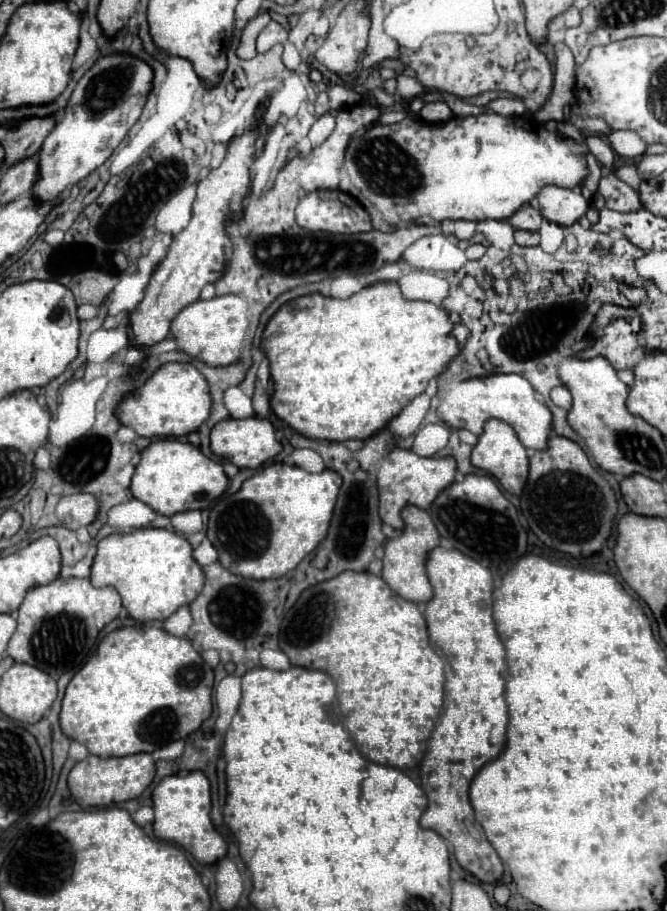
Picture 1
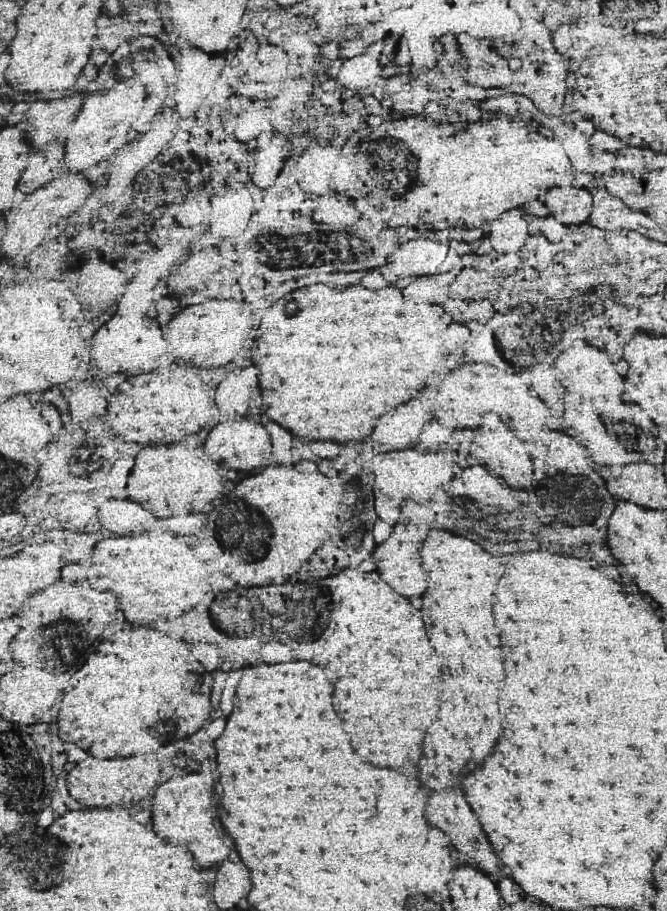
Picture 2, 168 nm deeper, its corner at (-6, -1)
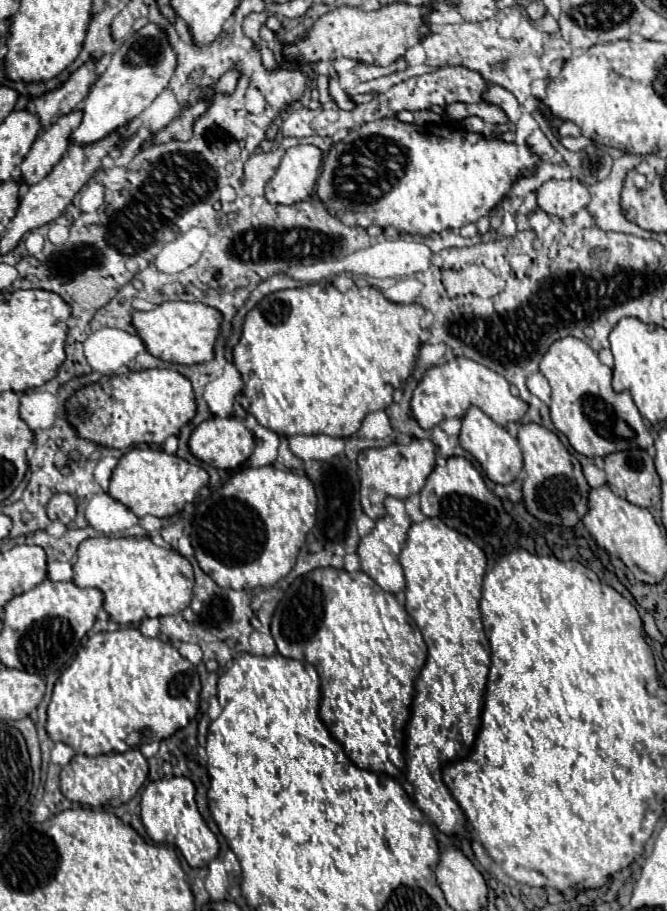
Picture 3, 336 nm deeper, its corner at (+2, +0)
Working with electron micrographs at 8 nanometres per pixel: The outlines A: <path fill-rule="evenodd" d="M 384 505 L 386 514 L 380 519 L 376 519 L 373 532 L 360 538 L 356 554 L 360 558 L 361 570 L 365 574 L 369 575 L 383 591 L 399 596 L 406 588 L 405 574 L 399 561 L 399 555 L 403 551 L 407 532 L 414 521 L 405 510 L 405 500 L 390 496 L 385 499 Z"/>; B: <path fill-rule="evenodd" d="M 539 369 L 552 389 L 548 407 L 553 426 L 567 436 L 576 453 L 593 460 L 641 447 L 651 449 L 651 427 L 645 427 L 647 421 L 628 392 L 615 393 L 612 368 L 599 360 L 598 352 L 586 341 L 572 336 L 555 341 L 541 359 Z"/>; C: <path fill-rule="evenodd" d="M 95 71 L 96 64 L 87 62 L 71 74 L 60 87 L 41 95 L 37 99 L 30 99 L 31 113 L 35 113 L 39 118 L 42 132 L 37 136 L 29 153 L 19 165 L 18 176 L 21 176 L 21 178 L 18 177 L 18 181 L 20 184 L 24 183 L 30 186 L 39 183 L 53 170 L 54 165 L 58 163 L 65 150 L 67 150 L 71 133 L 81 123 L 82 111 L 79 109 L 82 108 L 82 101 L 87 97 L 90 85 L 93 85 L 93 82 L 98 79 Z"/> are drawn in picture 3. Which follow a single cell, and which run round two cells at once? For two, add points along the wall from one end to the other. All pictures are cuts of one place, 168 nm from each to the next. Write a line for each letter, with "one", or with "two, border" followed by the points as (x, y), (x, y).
A: one
B: one
C: two, border (78, 109), (64, 114), (54, 124), (42, 130)

